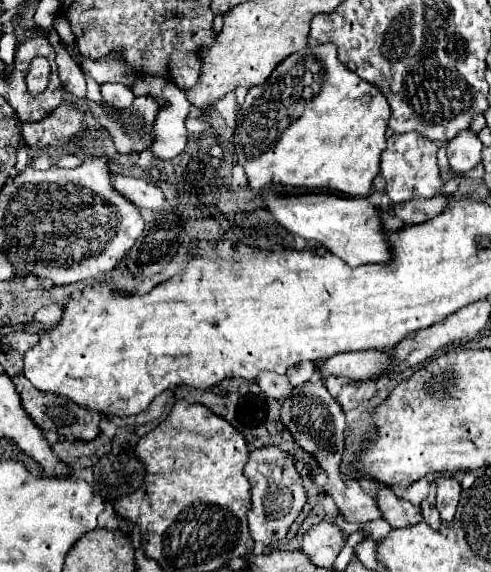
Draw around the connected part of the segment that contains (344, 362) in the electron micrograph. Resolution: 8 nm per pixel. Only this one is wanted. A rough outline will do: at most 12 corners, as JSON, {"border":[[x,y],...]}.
{"border":[[381,351],[339,353],[321,373],[375,377]]}

